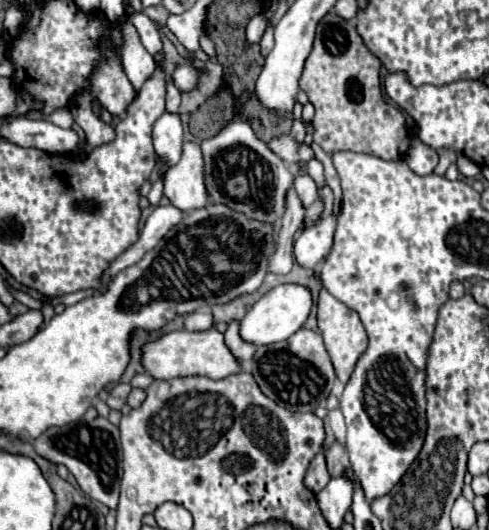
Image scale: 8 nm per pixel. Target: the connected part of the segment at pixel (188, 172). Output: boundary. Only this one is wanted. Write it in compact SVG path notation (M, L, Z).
M187 141L177 165L165 173L165 197L183 213L207 205L205 163L199 141Z

